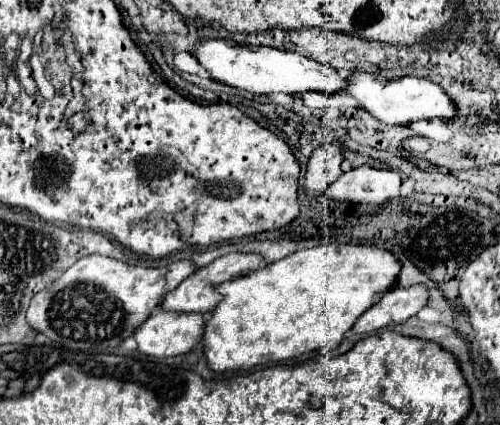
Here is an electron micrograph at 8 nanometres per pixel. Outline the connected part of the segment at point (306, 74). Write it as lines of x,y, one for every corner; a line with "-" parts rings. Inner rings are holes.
204,39
194,47
196,61
210,73
214,81
226,83
236,89
246,89
256,95
288,93
300,95
306,91
320,91
332,95
344,89
344,79
338,73
314,59
308,59
294,51
280,51
274,47
248,47
232,43
230,39

